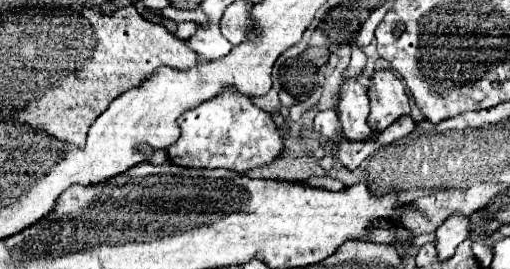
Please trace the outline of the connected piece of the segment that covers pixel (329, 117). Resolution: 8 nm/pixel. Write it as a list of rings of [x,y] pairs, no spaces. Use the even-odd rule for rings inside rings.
[[[321,111],[321,113],[317,113],[317,117],[315,117],[315,121],[313,121],[313,129],[315,129],[319,135],[327,137],[331,143],[335,143],[337,137],[343,135],[335,111]]]

